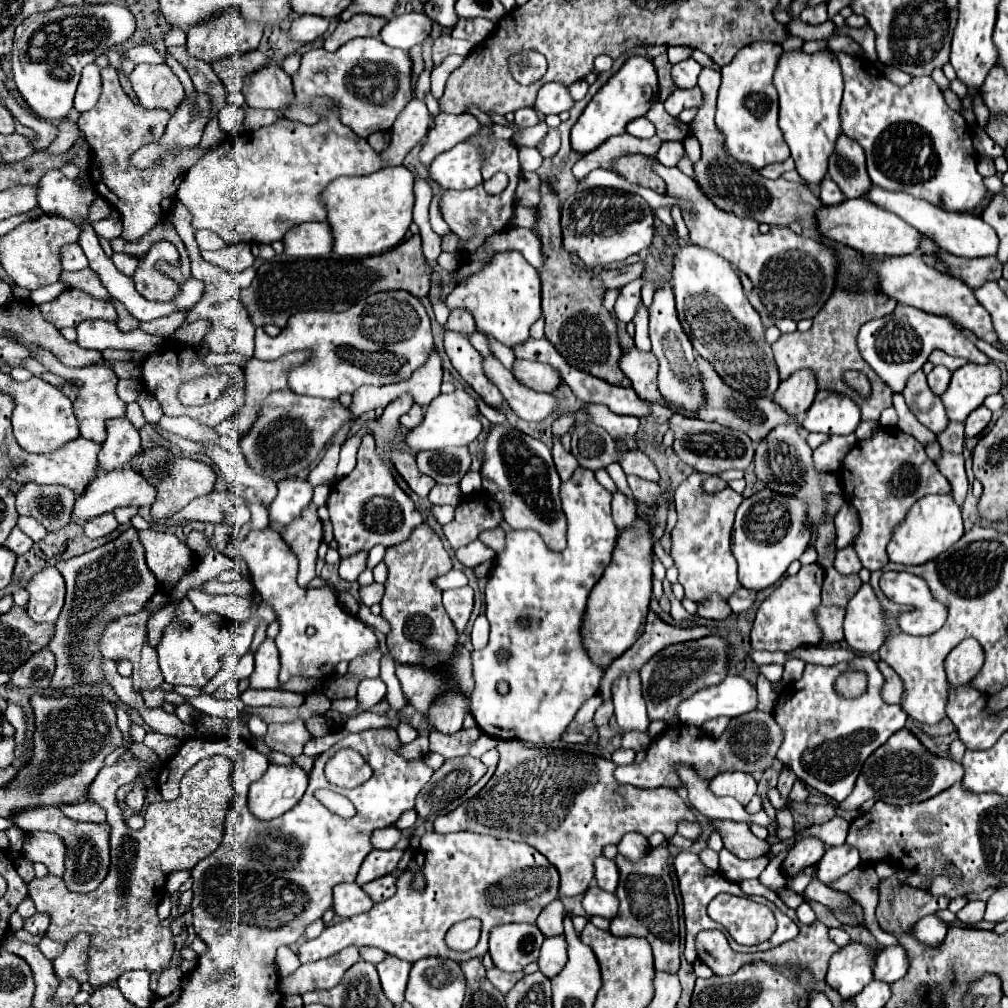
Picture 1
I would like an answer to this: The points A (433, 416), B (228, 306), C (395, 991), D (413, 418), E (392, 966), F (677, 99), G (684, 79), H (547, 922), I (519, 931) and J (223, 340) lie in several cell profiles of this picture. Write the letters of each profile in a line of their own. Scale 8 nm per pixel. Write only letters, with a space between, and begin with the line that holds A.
A
B J
C E
D
F
G
H
I

